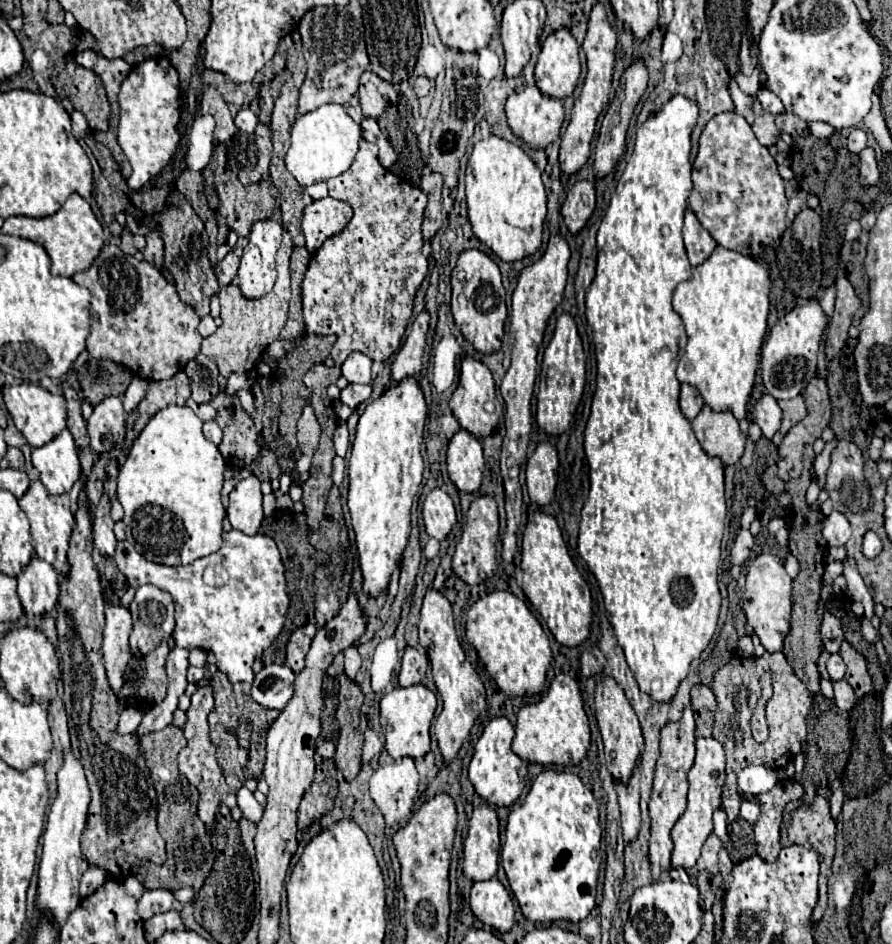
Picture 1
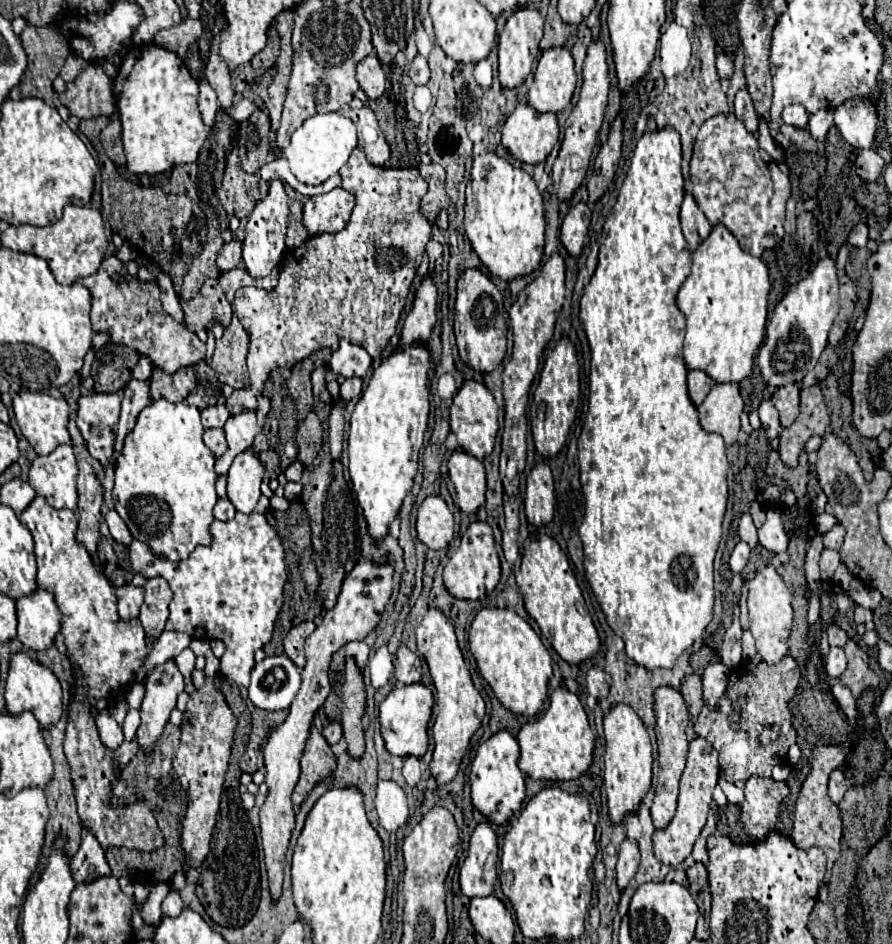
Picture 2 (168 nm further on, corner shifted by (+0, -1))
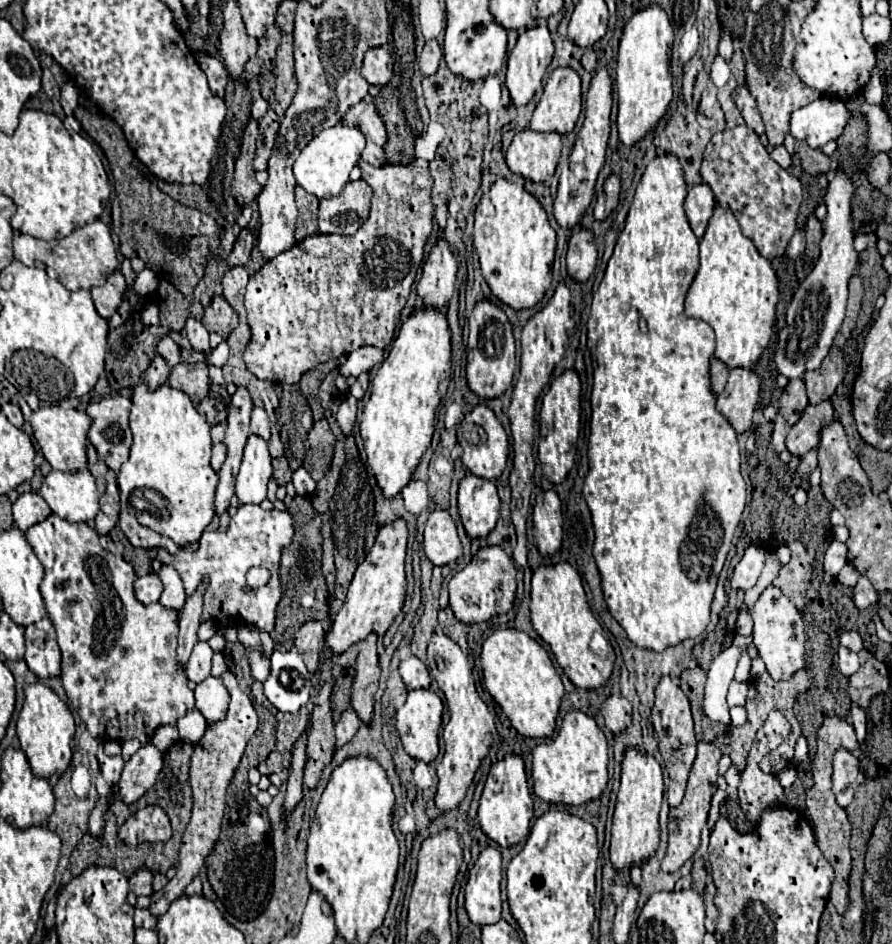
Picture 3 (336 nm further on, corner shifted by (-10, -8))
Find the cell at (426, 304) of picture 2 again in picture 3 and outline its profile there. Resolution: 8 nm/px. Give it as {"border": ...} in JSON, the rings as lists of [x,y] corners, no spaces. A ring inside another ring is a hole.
{"border":[[[438,241],[424,263],[422,279],[418,281],[418,297],[426,309],[446,309],[454,293],[458,263],[446,241]]]}

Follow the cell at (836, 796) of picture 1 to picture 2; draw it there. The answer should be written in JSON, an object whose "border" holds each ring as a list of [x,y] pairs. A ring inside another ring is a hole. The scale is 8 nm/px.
{"border":[[[836,768],[832,774],[830,774],[830,780],[828,780],[828,796],[834,804],[838,804],[844,796],[844,792],[848,790],[848,780],[844,778],[844,772],[842,768]]]}

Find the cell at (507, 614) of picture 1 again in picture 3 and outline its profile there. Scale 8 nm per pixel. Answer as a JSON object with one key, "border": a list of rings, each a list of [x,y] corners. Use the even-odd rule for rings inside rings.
{"border":[[[496,629],[482,645],[480,667],[488,693],[524,737],[550,737],[556,727],[564,685],[548,651],[520,629]]]}

